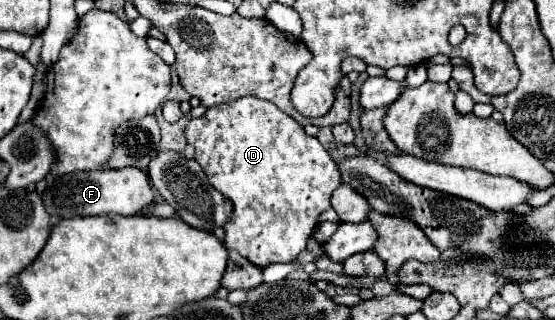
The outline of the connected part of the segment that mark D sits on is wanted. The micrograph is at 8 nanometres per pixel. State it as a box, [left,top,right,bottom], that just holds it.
[184,97,342,269]

